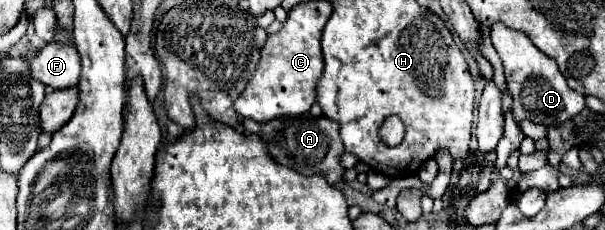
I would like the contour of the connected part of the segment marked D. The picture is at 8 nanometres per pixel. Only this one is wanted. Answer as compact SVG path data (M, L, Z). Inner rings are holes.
M493 23L491 41L505 67L507 89L513 97L515 121L531 119L531 121L543 123L543 125L551 125L551 123L559 125L559 123L571 121L575 115L579 115L579 111L585 107L585 97L567 85L557 63L551 57L547 57L543 51L539 51L531 43L529 37L525 37L517 29L507 27L505 23Z

